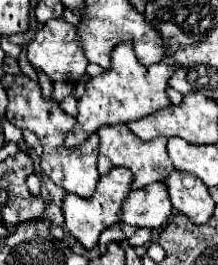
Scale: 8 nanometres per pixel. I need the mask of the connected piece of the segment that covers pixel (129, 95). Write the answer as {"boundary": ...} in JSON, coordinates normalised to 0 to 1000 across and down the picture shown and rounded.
{"boundary":[[[546,162],[546,177],[509,200],[509,253],[472,268],[463,283],[408,291],[390,313],[390,351],[353,381],[353,464],[326,502],[298,517],[307,555],[353,555],[381,540],[417,502],[436,502],[472,472],[546,472],[583,457],[628,457],[711,411],[748,411],[784,396],[784,381],[757,358],[766,306],[794,283],[803,253],[766,245],[757,230],[656,245],[628,230],[610,170],[601,162]]]}

